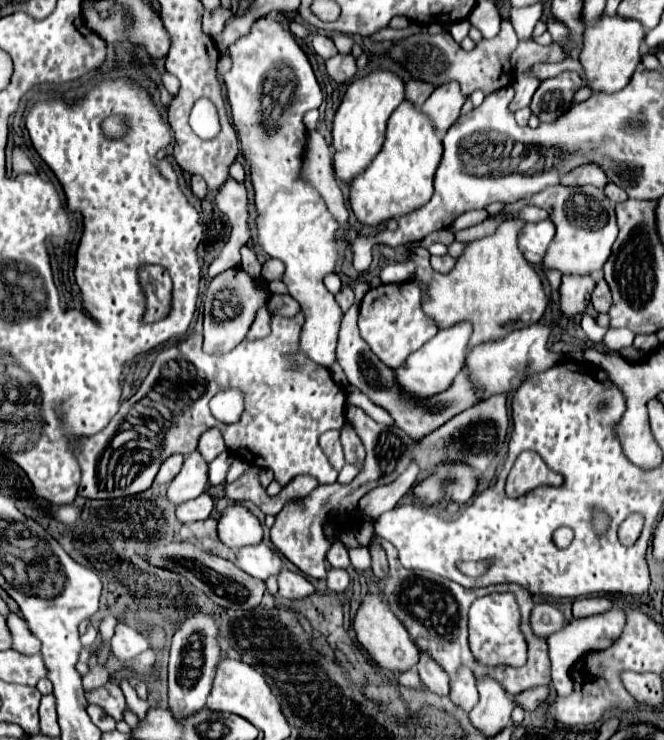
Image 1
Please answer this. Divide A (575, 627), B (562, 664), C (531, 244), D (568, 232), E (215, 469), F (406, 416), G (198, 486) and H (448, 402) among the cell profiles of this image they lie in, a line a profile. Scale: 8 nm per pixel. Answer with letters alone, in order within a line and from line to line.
A B
C
D
E
F H
G

